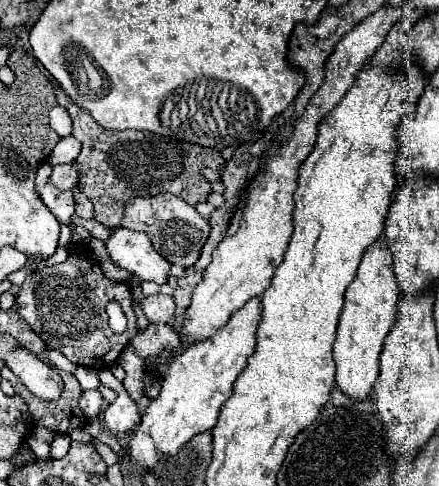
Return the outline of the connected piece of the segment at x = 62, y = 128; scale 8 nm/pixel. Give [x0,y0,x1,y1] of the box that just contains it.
[50,107,72,137]

